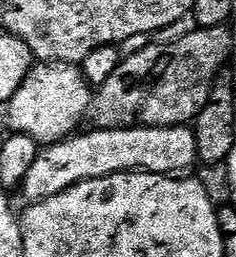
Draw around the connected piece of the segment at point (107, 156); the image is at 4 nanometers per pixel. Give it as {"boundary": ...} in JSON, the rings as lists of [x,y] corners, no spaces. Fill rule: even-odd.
{"boundary":[[[192,126],[183,127],[120,127],[119,129],[85,129],[74,133],[68,139],[60,139],[58,143],[42,146],[37,152],[35,161],[19,184],[19,191],[26,195],[26,200],[36,201],[53,197],[55,193],[66,191],[76,183],[102,179],[124,171],[146,171],[152,175],[172,175],[189,173],[193,166],[198,166],[197,137]]]}

